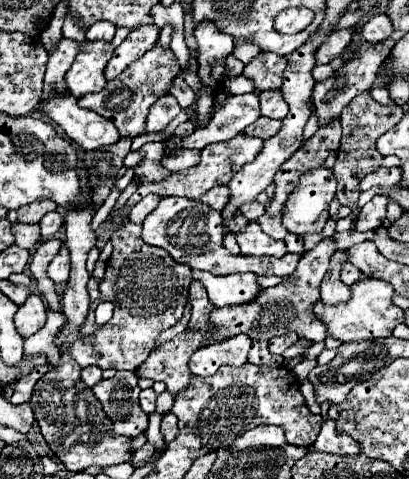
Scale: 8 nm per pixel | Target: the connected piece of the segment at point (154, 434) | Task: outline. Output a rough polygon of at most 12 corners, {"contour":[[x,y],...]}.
{"contour":[[150,414],[150,426],[146,430],[148,442],[158,448],[166,444],[160,434],[160,416]]}

